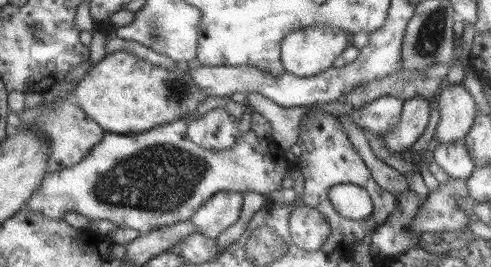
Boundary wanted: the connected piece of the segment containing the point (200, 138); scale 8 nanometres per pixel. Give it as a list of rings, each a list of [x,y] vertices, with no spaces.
[[[243,103],[242,107],[244,112],[239,119],[229,116],[224,109],[213,109],[200,119],[192,121],[186,131],[189,141],[209,151],[229,149],[251,125],[249,121],[252,108],[248,103]]]

